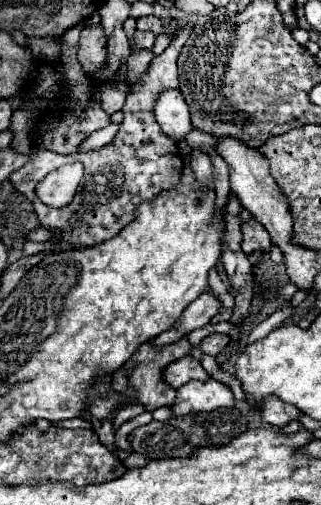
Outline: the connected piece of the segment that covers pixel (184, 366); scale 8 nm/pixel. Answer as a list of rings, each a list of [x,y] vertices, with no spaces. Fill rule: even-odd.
[[[190,357],[170,363],[170,367],[166,367],[166,375],[162,375],[162,379],[166,379],[166,383],[170,383],[170,387],[174,387],[174,389],[188,383],[190,379],[204,381],[206,377],[208,377],[208,373],[200,365],[200,361],[194,361]]]

